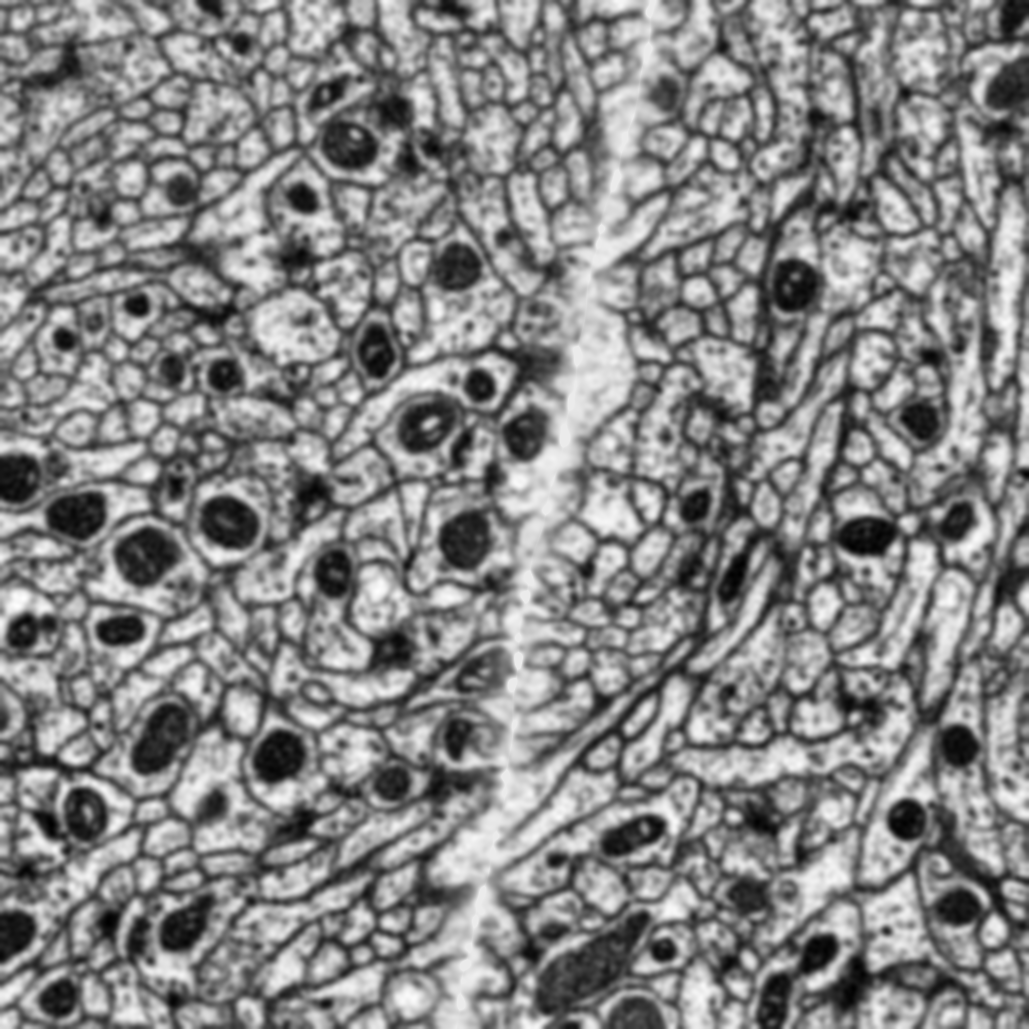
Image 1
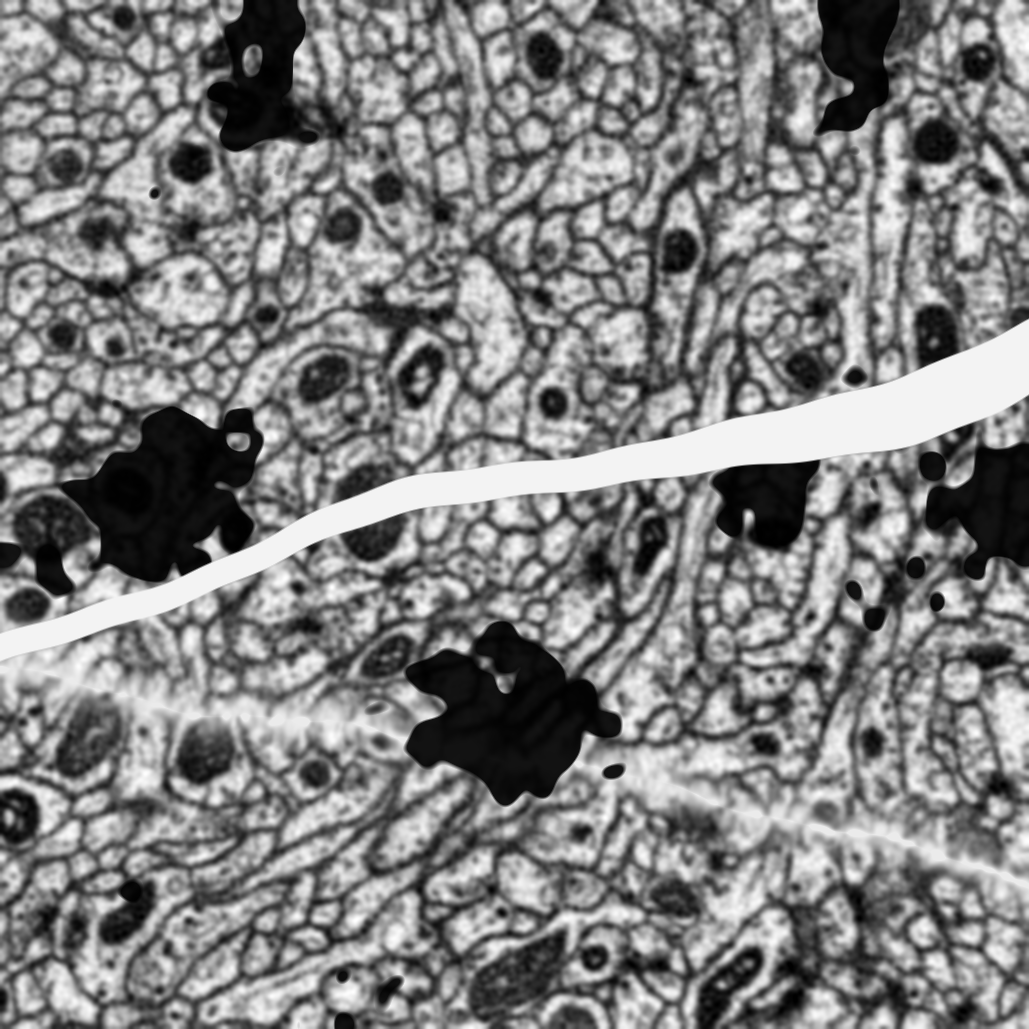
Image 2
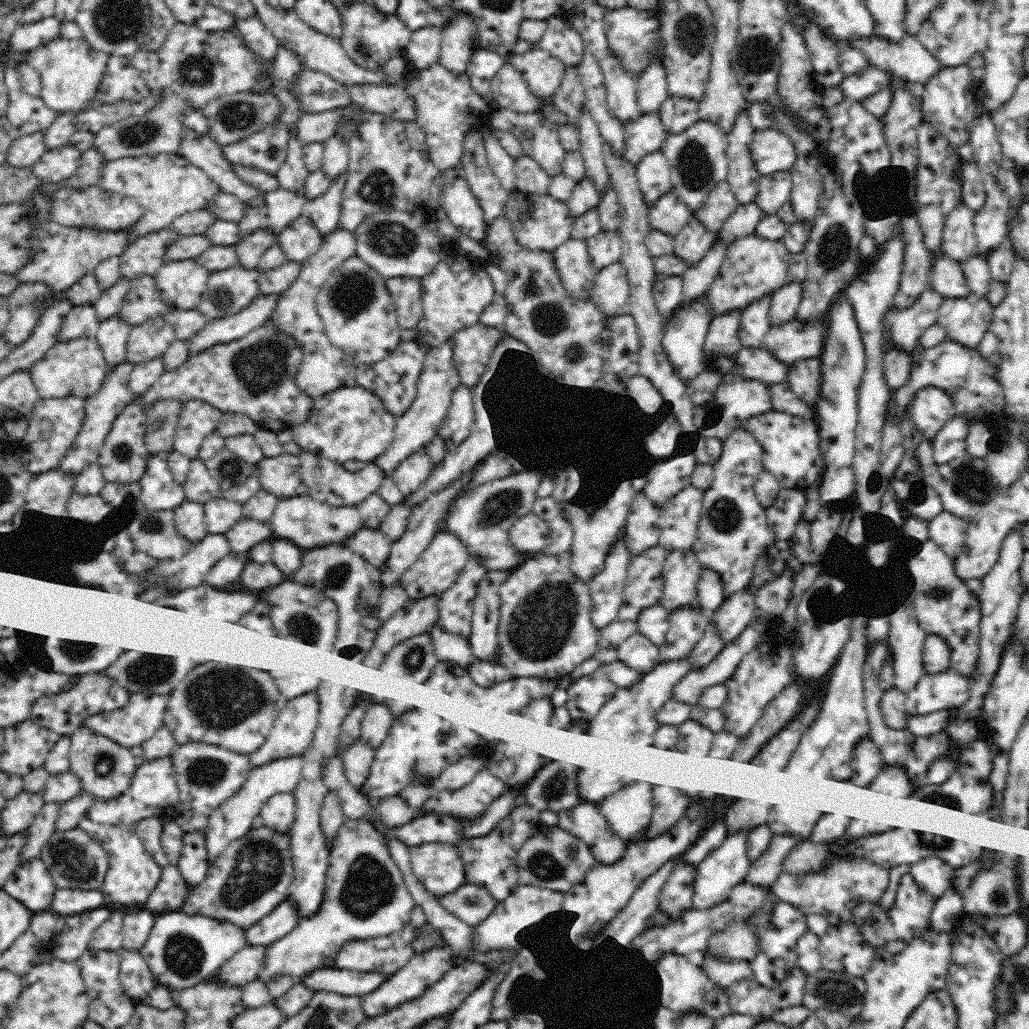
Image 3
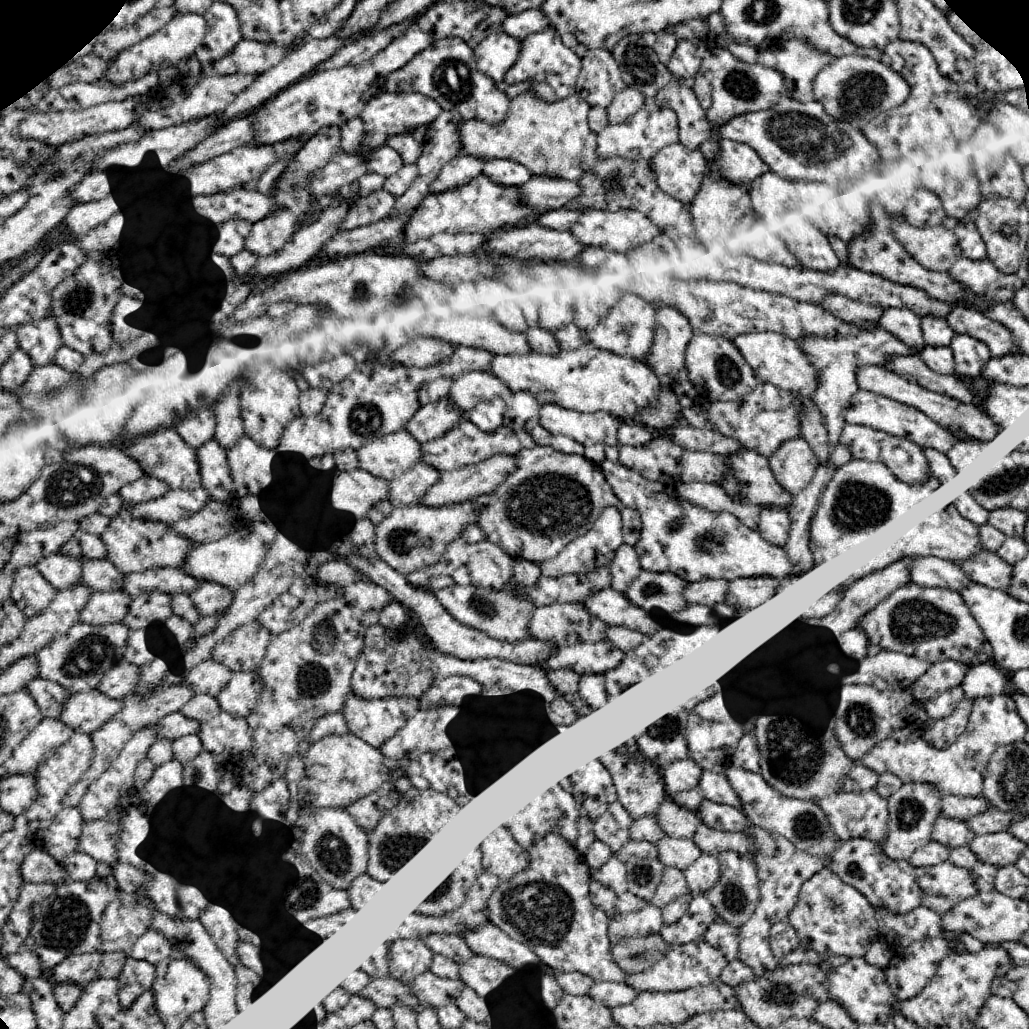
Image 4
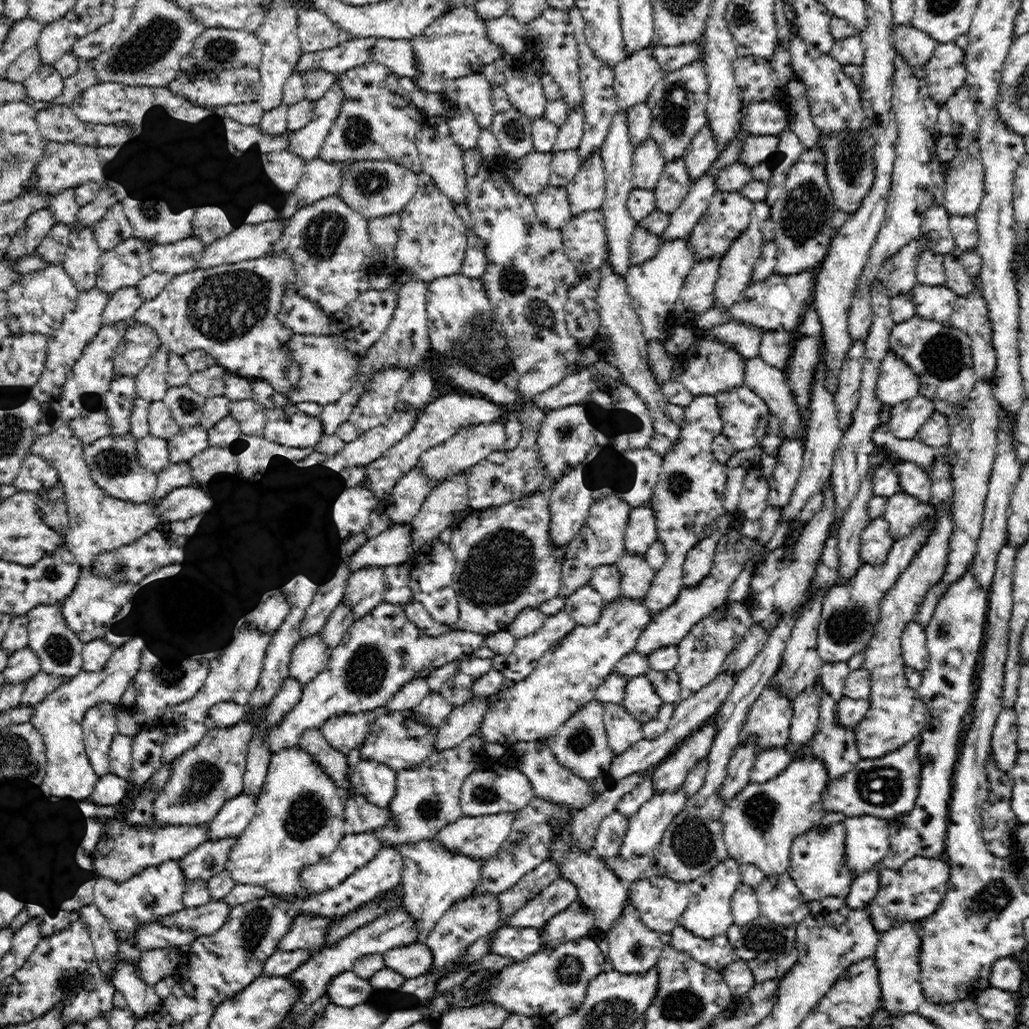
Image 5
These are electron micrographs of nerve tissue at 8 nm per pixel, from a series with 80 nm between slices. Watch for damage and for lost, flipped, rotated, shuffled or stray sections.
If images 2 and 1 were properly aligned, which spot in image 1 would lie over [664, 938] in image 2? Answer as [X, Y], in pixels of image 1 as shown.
[728, 934]

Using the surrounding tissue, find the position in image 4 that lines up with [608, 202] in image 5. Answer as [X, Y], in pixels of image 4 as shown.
[194, 655]

